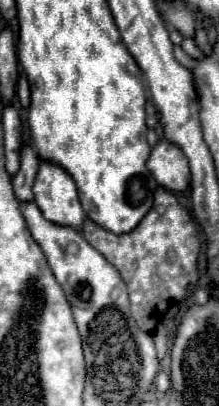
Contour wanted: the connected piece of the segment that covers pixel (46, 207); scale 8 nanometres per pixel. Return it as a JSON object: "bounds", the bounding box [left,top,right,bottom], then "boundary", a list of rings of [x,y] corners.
{"bounds":[33,161,85,231],"boundary":[[[41,161],[39,173],[33,183],[33,195],[33,201],[47,221],[81,231],[85,213],[79,203],[75,181],[67,175],[63,167]]]}

